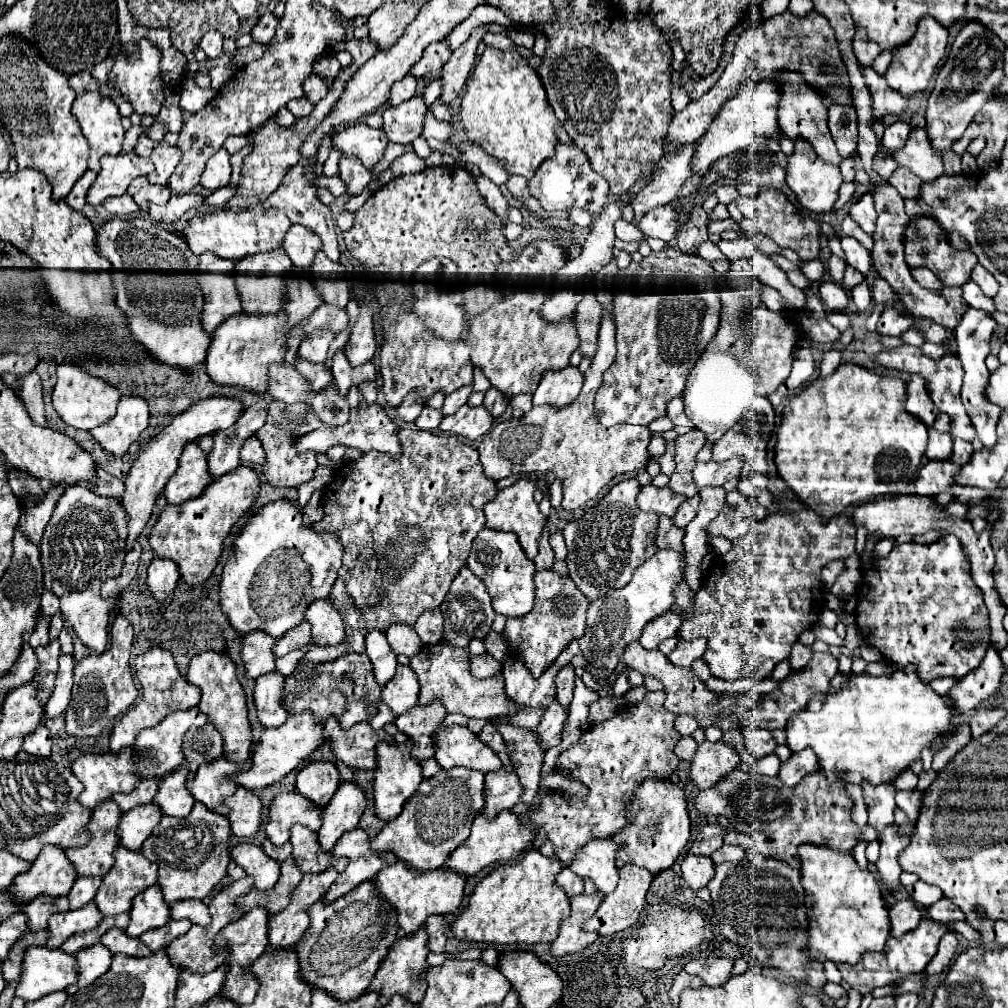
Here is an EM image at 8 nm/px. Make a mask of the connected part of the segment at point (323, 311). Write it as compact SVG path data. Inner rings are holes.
M323 304L307 322L301 322L297 326L301 326L307 336L317 328L333 328L333 332L339 334L341 330L347 328L347 324L349 324L349 314L345 308L339 308L335 304Z

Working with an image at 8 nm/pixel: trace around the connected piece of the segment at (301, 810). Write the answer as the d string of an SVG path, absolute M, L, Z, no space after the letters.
M283 792L271 804L265 834L275 846L283 846L289 840L293 824L303 824L317 832L321 826L321 812L323 808L319 808L319 804L307 800L299 792Z

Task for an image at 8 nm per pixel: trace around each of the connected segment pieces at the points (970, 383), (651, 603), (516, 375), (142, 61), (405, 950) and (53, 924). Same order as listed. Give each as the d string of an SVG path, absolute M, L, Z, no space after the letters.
M969 308L961 322L957 324L955 328L955 338L957 338L957 358L963 362L963 370L965 370L965 378L963 378L963 388L961 388L961 400L965 404L965 410L977 430L977 436L979 440L983 442L985 448L991 448L995 442L997 442L997 434L995 434L995 426L997 426L997 420L999 420L999 414L1001 414L1001 408L997 404L993 404L987 394L985 394L985 388L989 384L989 370L985 366L985 358L989 354L989 338L995 330L995 320L991 318L991 314L983 312L983 310L975 310L975 308Z
M661 548L649 562L641 564L635 570L631 582L625 588L607 592L607 596L595 600L587 612L589 624L585 628L585 634L579 638L579 648L585 660L589 660L593 666L605 666L611 674L625 644L639 640L641 630L649 620L671 610L671 606L675 604L673 590L681 580L685 580L685 566L685 552Z
M541 290L507 292L503 302L493 304L481 316L467 320L461 332L461 340L471 348L473 366L481 368L491 384L509 398L521 392L533 394L541 382L541 374L545 370L567 368L571 354L579 346L573 318L555 324L541 320L537 314L541 298Z
M141 40L137 58L125 60L121 54L121 48L115 48L113 54L117 56L117 62L115 62L113 70L109 72L109 78L115 82L115 88L123 94L125 100L129 100L133 104L137 114L157 114L165 100L165 90L159 80L159 60L161 60L159 50L153 44L149 44L147 40Z
M419 928L417 932L399 938L391 946L385 962L381 964L381 968L377 970L375 980L369 986L369 992L379 992L379 1006L387 1004L393 994L401 994L401 996L409 998L409 1002L413 1002L413 1004L419 1004L423 1000L423 994L425 994L425 988L427 988L425 974L429 970L427 954L429 954L429 948L427 948L425 928Z
M89 902L83 908L77 910L67 910L67 912L57 912L49 918L49 930L51 936L47 940L49 948L59 948L67 938L79 932L93 930L101 924L101 912L95 902Z

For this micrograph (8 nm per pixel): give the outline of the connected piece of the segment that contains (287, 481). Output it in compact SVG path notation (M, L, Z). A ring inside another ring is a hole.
M279 400L269 402L267 422L255 434L261 440L265 454L267 454L267 460L263 464L263 476L267 478L269 484L273 484L273 486L299 486L301 482L311 480L311 476L317 468L317 452L299 454L297 452L297 440L303 434L309 434L321 426L323 424L319 422L319 418L315 414L311 414L307 408L303 408L299 412L291 412L291 410L285 410L283 402L279 402Z

